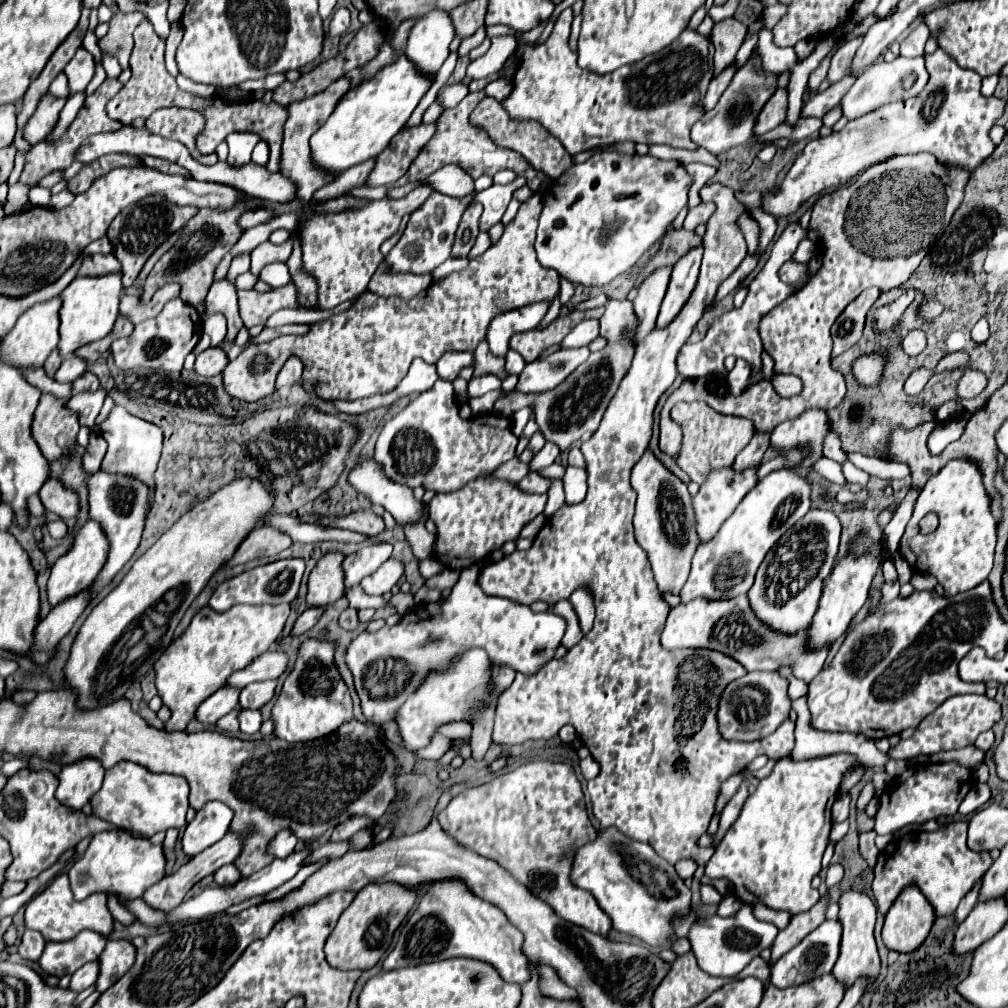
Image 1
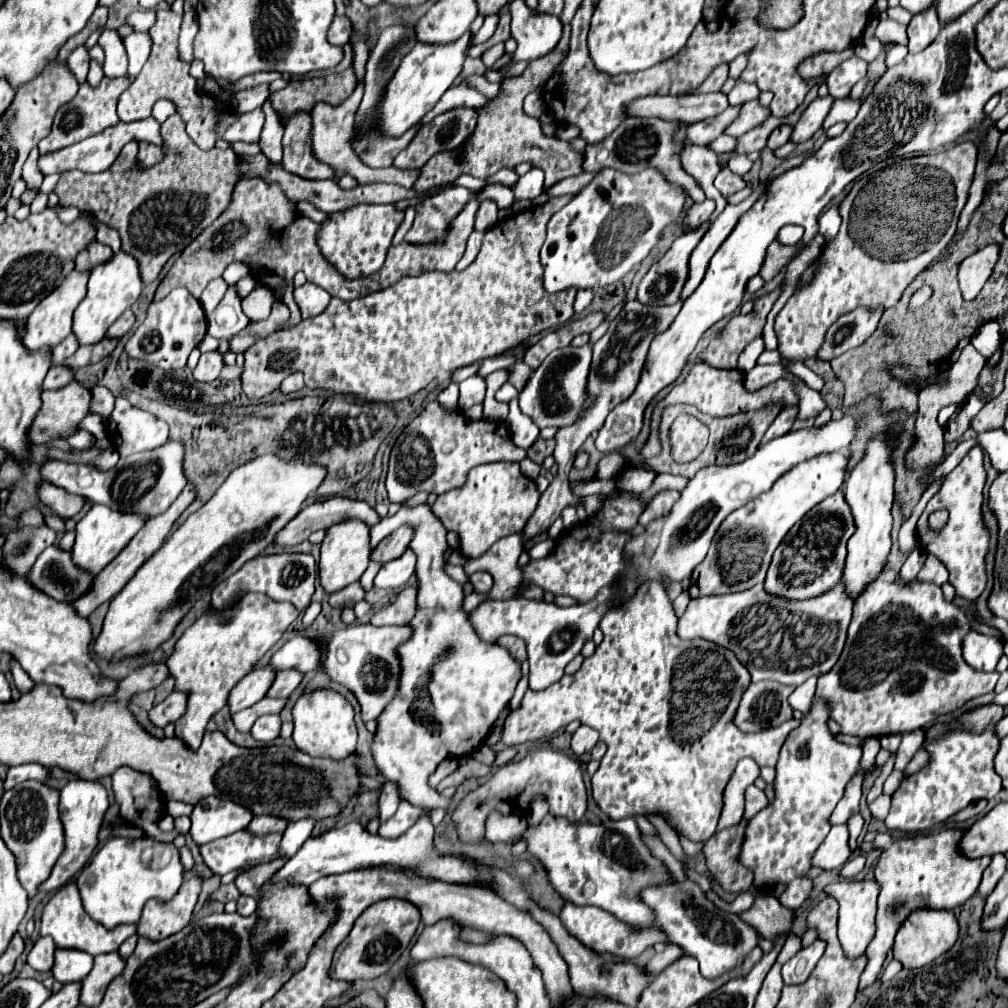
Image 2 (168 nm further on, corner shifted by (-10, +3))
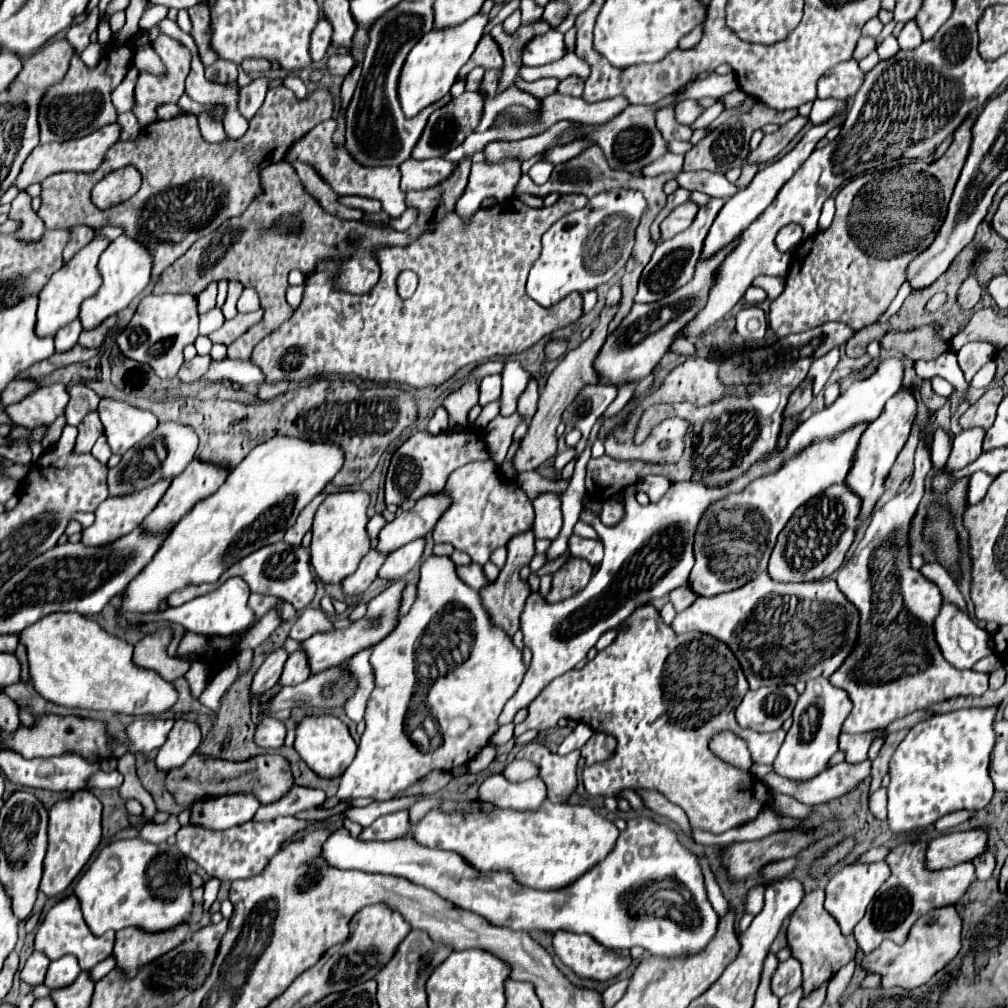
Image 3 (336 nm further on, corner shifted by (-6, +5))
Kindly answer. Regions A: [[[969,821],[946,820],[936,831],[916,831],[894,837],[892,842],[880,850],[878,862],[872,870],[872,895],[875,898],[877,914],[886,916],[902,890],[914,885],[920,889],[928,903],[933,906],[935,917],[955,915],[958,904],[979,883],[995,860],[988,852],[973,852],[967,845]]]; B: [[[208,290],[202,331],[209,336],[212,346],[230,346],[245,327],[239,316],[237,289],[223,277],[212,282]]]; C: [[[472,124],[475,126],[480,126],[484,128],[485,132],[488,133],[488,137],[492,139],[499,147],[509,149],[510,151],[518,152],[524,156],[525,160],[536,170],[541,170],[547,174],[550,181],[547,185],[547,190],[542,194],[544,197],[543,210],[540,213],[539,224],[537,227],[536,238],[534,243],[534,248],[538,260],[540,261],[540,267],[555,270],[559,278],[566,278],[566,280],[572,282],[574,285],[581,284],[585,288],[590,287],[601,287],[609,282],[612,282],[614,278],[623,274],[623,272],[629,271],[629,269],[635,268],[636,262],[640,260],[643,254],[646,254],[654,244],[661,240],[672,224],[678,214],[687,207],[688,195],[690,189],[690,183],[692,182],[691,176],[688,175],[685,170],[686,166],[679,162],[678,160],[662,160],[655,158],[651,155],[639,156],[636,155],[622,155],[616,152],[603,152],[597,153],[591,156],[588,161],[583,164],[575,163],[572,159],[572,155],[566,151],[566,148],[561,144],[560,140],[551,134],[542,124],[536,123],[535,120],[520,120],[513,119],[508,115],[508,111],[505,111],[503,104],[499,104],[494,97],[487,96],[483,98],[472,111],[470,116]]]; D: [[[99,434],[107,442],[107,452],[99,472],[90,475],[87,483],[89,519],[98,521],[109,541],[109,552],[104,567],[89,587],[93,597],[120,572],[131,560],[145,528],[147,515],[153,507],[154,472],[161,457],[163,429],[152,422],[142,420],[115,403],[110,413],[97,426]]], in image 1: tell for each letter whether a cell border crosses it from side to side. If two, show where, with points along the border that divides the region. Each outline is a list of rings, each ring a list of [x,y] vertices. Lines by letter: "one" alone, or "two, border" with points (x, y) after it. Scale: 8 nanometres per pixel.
A: one
B: two, border (205, 317), (211, 313), (219, 312), (225, 318), (226, 332), (223, 343)
C: two, border (575, 163), (556, 179), (550, 180)
D: two, border (101, 469), (132, 475), (142, 479), (152, 487)

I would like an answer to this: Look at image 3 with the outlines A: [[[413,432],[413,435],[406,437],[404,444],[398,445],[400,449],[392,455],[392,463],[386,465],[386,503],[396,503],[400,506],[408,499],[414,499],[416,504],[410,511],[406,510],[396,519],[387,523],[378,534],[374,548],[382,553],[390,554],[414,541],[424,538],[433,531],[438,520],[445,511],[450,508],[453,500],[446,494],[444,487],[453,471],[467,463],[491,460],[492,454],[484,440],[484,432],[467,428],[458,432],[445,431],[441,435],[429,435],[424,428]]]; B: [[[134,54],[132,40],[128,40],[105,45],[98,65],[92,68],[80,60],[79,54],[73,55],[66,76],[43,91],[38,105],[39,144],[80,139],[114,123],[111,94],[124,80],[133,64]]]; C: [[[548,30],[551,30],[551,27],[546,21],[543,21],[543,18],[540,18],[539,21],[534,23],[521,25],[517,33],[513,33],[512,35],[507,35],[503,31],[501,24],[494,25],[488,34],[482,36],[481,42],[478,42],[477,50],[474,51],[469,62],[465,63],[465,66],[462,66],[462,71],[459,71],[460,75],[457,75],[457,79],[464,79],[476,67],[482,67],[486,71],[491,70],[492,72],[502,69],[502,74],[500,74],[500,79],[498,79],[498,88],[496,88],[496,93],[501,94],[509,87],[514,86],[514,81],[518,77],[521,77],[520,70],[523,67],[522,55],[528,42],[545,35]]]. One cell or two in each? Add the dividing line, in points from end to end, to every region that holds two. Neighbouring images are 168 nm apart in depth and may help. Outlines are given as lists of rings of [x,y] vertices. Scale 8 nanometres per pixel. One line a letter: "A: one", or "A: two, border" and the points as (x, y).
A: two, border (442, 491), (437, 490), (431, 494), (422, 495), (415, 500)
B: one
C: two, border (486, 34), (497, 45), (502, 57), (502, 68)

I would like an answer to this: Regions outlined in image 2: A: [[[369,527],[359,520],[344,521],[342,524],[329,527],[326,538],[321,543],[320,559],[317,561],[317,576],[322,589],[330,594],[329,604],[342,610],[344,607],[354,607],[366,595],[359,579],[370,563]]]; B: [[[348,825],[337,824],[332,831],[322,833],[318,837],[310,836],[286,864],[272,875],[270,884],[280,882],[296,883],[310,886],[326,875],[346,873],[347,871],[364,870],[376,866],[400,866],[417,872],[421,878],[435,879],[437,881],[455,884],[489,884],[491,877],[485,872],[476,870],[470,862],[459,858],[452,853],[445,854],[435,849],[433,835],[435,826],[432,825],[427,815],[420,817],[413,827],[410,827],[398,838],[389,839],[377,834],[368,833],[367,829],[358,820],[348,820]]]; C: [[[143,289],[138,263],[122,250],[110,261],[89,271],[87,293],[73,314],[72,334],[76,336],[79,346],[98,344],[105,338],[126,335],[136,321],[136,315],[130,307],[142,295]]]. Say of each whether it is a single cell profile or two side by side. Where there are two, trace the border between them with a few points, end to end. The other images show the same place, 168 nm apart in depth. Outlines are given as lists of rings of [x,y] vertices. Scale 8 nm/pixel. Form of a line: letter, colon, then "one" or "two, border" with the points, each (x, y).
A: two, border (358, 582), (350, 583), (330, 594)
B: one
C: two, border (129, 308), (109, 327), (105, 335), (106, 337)

